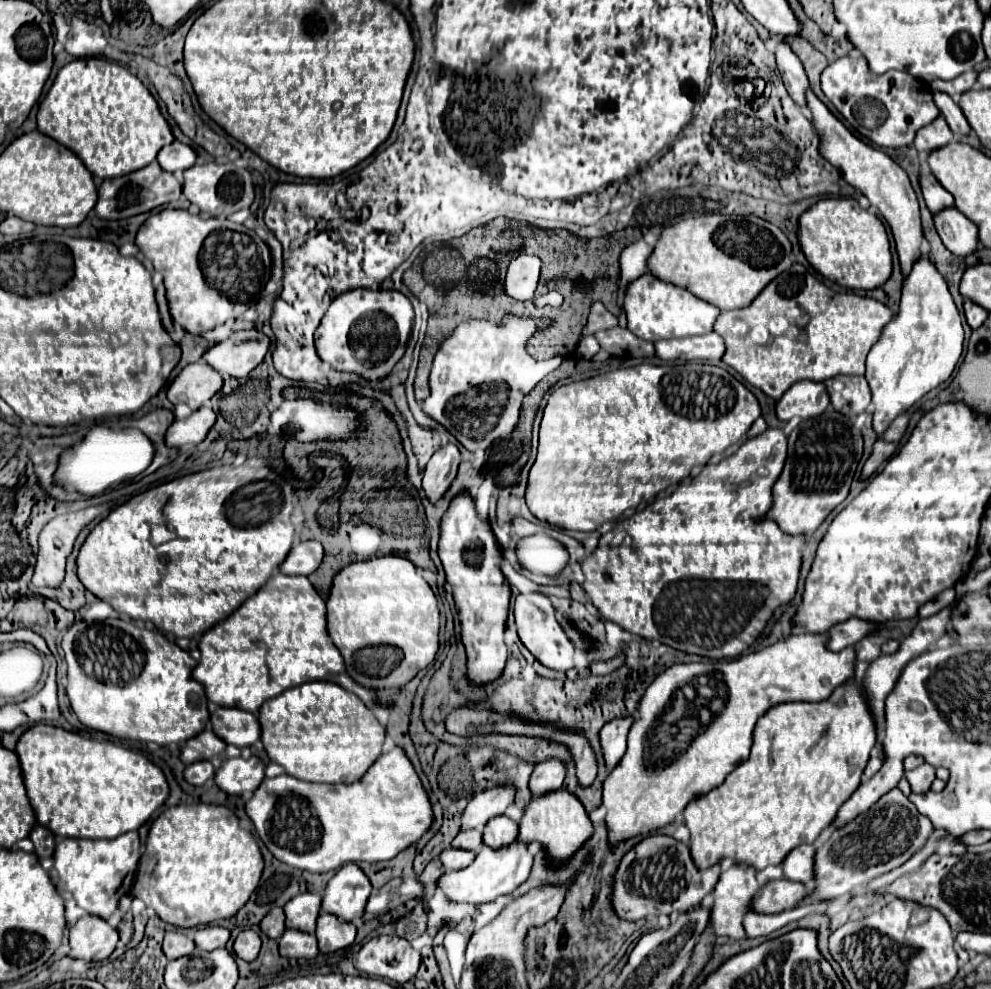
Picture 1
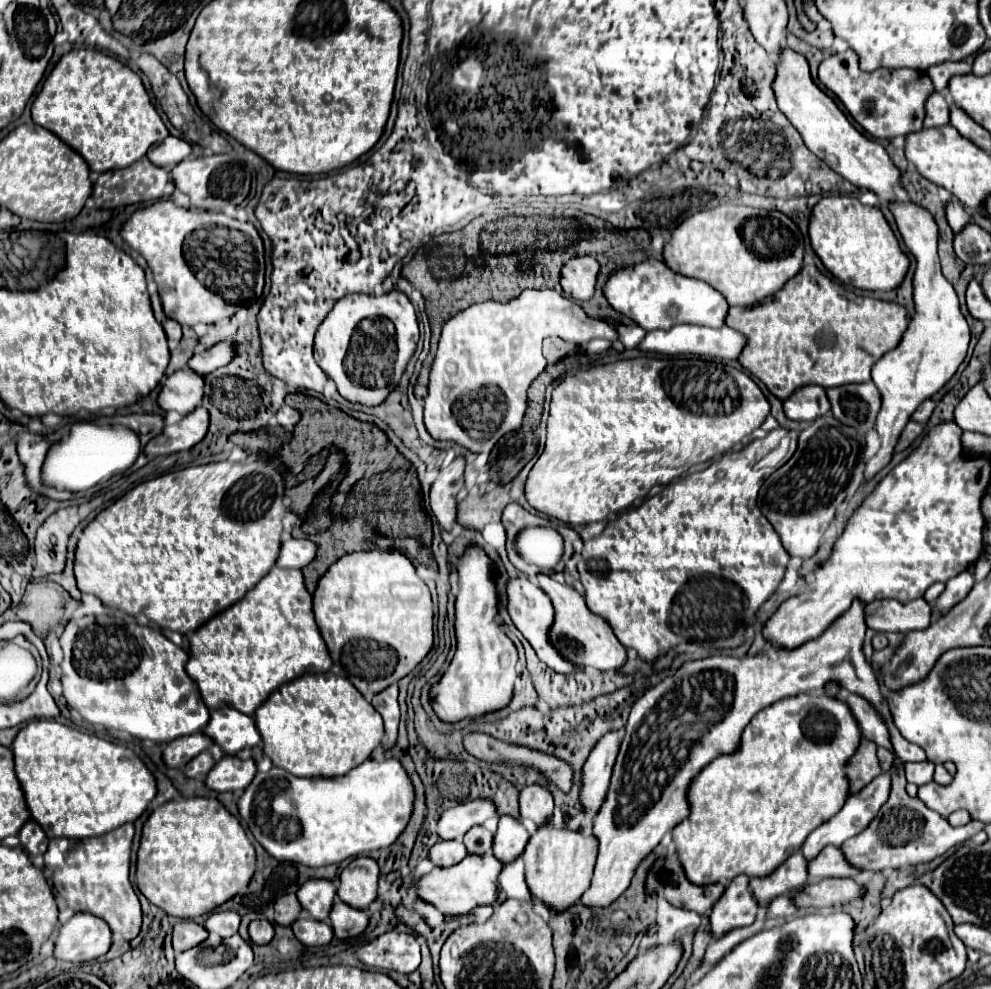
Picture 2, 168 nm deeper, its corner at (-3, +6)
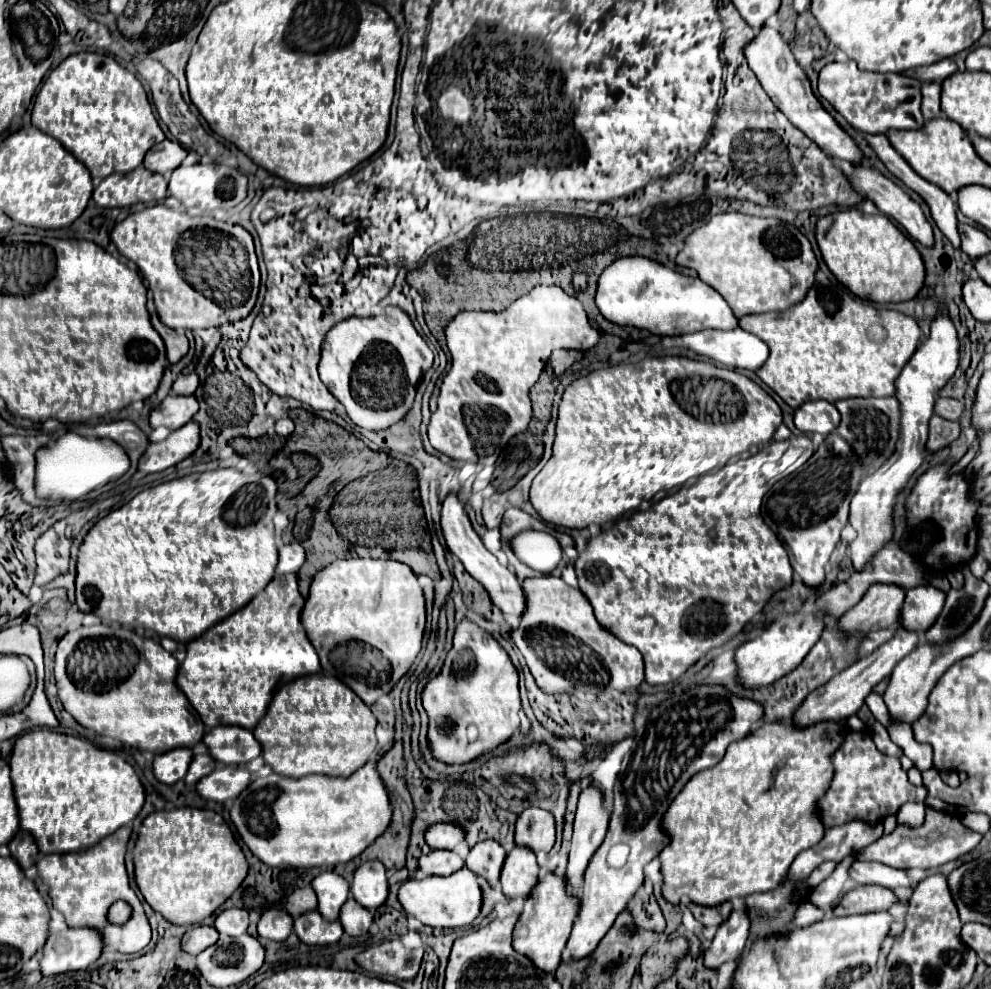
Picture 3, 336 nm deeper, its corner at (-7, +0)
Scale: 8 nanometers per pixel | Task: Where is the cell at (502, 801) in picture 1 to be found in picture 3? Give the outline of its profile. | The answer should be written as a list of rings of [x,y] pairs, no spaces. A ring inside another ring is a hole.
[[[439,822],[431,826],[425,832],[425,842],[431,846],[431,850],[455,850],[457,854],[463,854],[469,850],[465,842],[467,830],[459,822]]]

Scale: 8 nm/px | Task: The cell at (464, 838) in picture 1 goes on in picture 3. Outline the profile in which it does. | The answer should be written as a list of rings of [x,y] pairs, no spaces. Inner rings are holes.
[[[495,840],[477,842],[467,854],[467,868],[483,876],[493,886],[499,880],[499,872],[501,872],[505,854],[507,850]]]

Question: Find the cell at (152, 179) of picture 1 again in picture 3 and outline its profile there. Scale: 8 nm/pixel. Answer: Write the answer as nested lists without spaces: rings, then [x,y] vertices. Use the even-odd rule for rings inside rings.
[[[139,166],[129,174],[111,174],[93,192],[101,208],[125,208],[137,202],[161,202],[167,196],[167,178]]]

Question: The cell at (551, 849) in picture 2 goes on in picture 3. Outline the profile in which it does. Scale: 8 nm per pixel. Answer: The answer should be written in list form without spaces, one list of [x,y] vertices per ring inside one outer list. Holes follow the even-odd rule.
[[[545,872],[543,876],[539,876],[533,894],[525,898],[523,912],[513,932],[513,948],[525,954],[527,958],[531,958],[537,968],[545,972],[553,972],[561,962],[561,952],[571,934],[571,926],[577,918],[579,906],[581,906],[581,898],[569,894],[569,882],[565,882],[565,876],[557,876],[555,872]]]

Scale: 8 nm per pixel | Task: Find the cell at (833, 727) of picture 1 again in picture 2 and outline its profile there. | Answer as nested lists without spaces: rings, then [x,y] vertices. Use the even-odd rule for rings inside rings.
[[[797,694],[791,698],[783,698],[775,704],[771,704],[769,708],[761,710],[743,730],[741,734],[741,742],[737,752],[727,754],[727,756],[719,756],[717,760],[709,762],[689,784],[687,788],[687,802],[689,802],[689,818],[683,820],[675,830],[673,830],[673,840],[675,840],[675,850],[679,854],[681,866],[685,870],[685,876],[691,884],[697,886],[707,886],[707,884],[717,884],[721,882],[723,886],[727,886],[735,876],[745,874],[749,878],[763,878],[769,876],[779,864],[783,864],[793,852],[797,852],[801,848],[801,844],[805,842],[805,836],[809,836],[809,832],[813,832],[817,826],[821,826],[823,822],[827,822],[831,816],[835,816],[837,810],[841,810],[841,804],[847,800],[847,780],[845,780],[845,760],[849,760],[849,756],[853,756],[853,752],[857,750],[857,744],[861,740],[861,732],[859,726],[849,710],[849,706],[843,700],[831,698],[827,694],[821,696],[809,696],[809,694]]]

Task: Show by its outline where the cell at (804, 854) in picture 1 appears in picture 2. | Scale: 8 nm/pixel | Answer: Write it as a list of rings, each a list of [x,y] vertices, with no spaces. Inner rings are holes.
[[[837,846],[825,848],[825,852],[821,852],[821,856],[817,856],[817,860],[809,862],[809,882],[819,882],[823,878],[857,876],[861,872],[863,870],[859,870],[847,862],[841,848],[837,848]]]

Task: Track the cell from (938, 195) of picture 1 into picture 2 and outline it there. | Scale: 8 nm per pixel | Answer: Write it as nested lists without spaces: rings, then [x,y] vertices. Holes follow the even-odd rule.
[[[951,196],[951,198],[947,200],[945,212],[947,212],[947,222],[949,222],[949,226],[953,228],[953,232],[961,232],[961,230],[969,224],[969,214],[961,208],[961,204],[959,204],[957,198]]]

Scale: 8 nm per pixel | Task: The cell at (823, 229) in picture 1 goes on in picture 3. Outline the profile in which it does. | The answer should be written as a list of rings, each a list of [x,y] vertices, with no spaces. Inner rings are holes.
[[[857,208],[839,210],[819,218],[815,238],[829,270],[859,298],[879,304],[905,302],[923,286],[925,266],[921,254],[887,216],[863,214]]]

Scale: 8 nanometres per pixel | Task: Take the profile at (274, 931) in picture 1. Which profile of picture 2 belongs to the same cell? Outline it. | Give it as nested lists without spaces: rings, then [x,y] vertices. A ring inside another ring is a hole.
[[[285,894],[275,902],[275,922],[281,926],[289,926],[293,924],[293,920],[297,920],[301,916],[301,904],[297,900],[295,894]]]

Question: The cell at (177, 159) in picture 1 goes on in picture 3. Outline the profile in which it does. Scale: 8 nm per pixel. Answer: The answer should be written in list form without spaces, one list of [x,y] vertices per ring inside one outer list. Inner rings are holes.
[[[163,140],[161,144],[155,144],[149,150],[149,154],[145,156],[143,164],[151,172],[167,174],[167,172],[173,172],[177,166],[181,166],[185,156],[187,156],[187,150],[179,142]]]

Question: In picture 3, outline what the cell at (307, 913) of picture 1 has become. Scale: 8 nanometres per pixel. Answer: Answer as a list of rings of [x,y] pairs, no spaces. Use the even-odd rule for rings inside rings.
[[[321,872],[313,878],[311,888],[317,894],[317,910],[325,920],[337,920],[339,910],[349,898],[349,884],[335,872]]]

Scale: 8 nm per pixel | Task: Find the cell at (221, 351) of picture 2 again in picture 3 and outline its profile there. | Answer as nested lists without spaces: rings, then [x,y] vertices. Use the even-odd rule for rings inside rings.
[[[187,374],[187,376],[179,376],[173,384],[173,392],[175,394],[193,394],[199,386],[199,376],[197,374]]]

